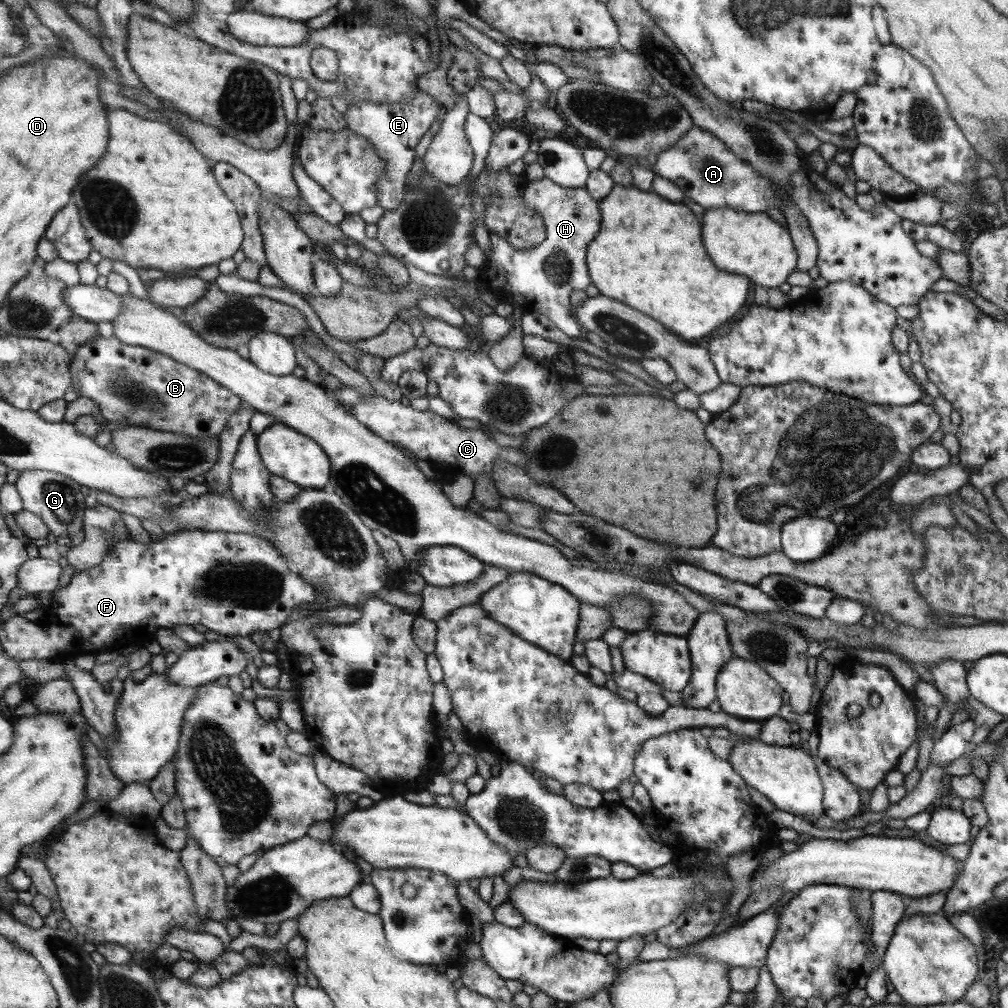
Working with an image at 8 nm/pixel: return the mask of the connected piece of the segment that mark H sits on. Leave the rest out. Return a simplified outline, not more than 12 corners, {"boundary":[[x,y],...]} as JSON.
{"boundary":[[529,182],[545,240],[489,233],[476,282],[579,336],[569,294],[591,283],[599,204],[585,188]]}

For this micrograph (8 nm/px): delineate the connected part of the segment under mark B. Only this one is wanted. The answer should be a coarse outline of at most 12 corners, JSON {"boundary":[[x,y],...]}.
{"boundary":[[97,335],[72,388],[108,422],[219,436],[245,403],[157,351]]}

